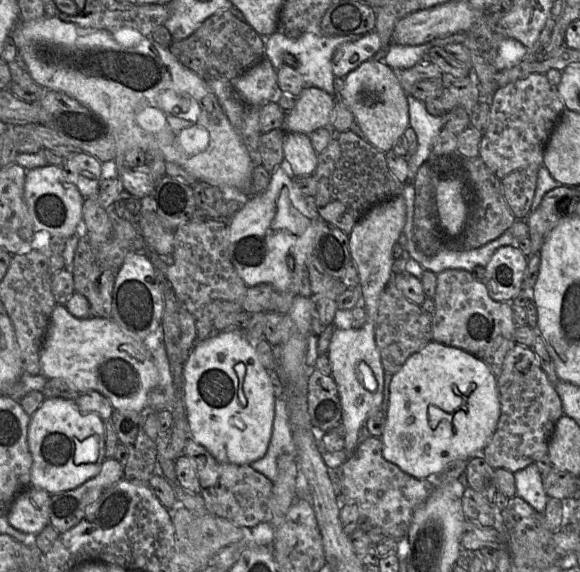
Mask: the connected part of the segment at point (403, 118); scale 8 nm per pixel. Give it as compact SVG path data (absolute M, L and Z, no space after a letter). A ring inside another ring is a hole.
M369 60L347 74L344 80L340 99L354 115L364 138L384 153L392 150L397 138L410 126L407 95L395 70L383 61Z

